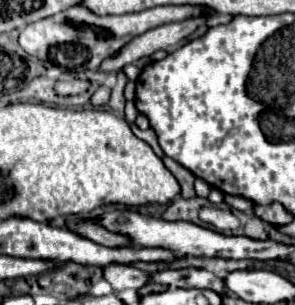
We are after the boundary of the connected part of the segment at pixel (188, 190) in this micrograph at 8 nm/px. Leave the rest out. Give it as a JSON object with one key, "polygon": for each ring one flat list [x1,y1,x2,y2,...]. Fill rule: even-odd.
{"polygon":[[163,157,163,161,165,161,165,165,167,165,167,169,175,175,175,179,179,181,179,185,181,185,181,197,185,197,185,199,191,199,191,197,195,197,195,189,193,189,193,183,195,183,195,175,191,173,191,171,187,171,185,167,181,167,177,161,173,161,173,159,167,159,167,157]]}

